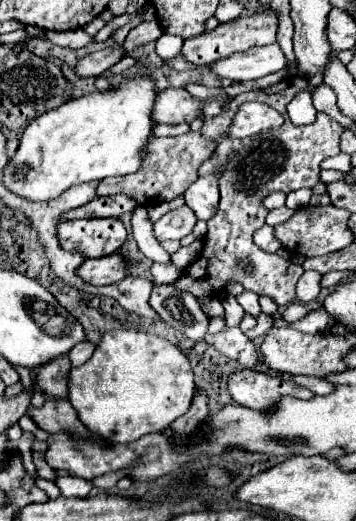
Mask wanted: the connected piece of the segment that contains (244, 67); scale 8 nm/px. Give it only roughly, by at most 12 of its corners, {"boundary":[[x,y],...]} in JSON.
{"boundary":[[279,44],[209,66],[219,78],[255,80],[287,68]]}

